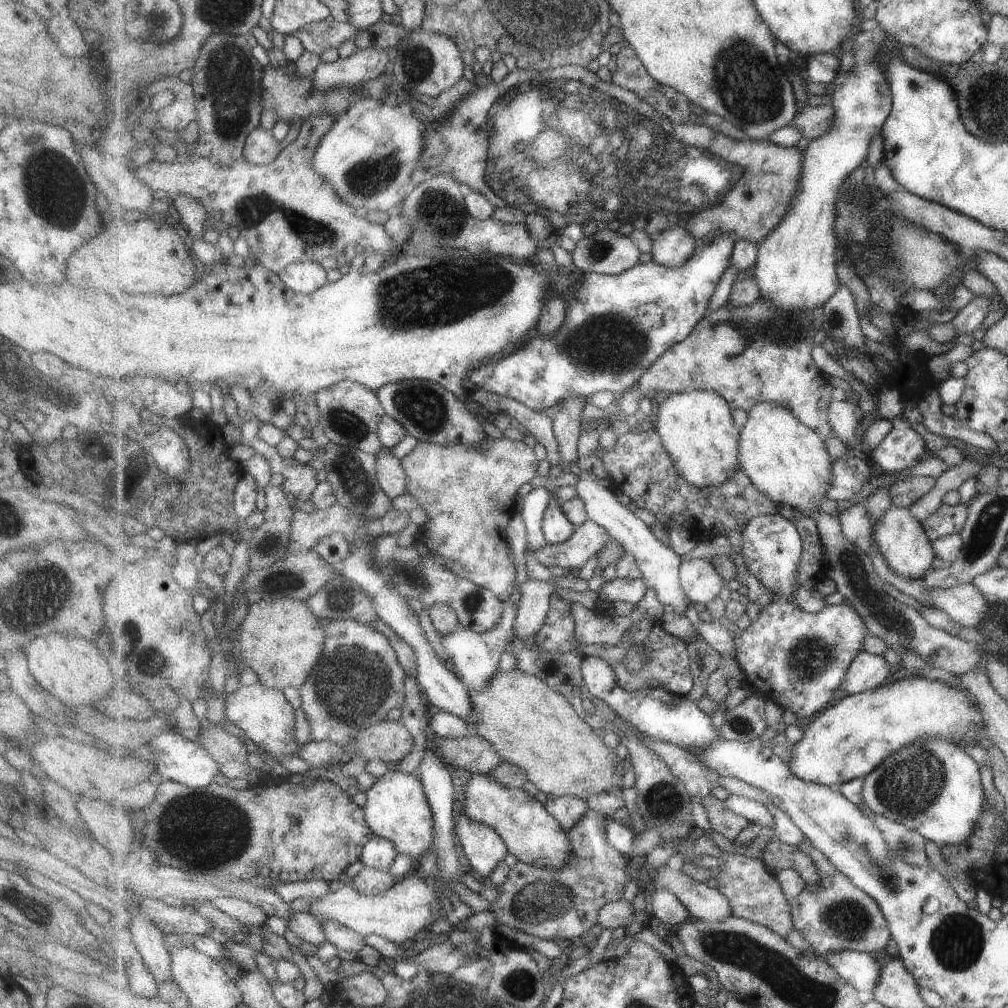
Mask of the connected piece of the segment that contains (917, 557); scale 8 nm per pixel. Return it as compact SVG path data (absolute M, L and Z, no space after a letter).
M893 503L891 510L879 518L879 522L875 526L875 539L879 552L885 556L887 564L901 576L925 580L927 572L938 564L933 541L927 536L923 522L919 518L915 518L915 514L909 512L907 507L897 506Z

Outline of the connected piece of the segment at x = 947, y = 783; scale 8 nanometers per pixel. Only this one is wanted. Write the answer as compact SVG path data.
M942 737L921 739L896 751L864 777L862 796L875 815L899 822L939 845L965 844L987 801L979 764L957 741Z

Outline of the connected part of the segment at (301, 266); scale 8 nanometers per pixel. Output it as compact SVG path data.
M298 261L291 264L280 278L295 293L311 295L329 283L328 274L329 272L317 262Z

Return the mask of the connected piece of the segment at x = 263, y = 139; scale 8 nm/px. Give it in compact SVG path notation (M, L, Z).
M257 128L246 138L244 160L255 166L267 166L283 149L284 146L273 136L273 132Z

